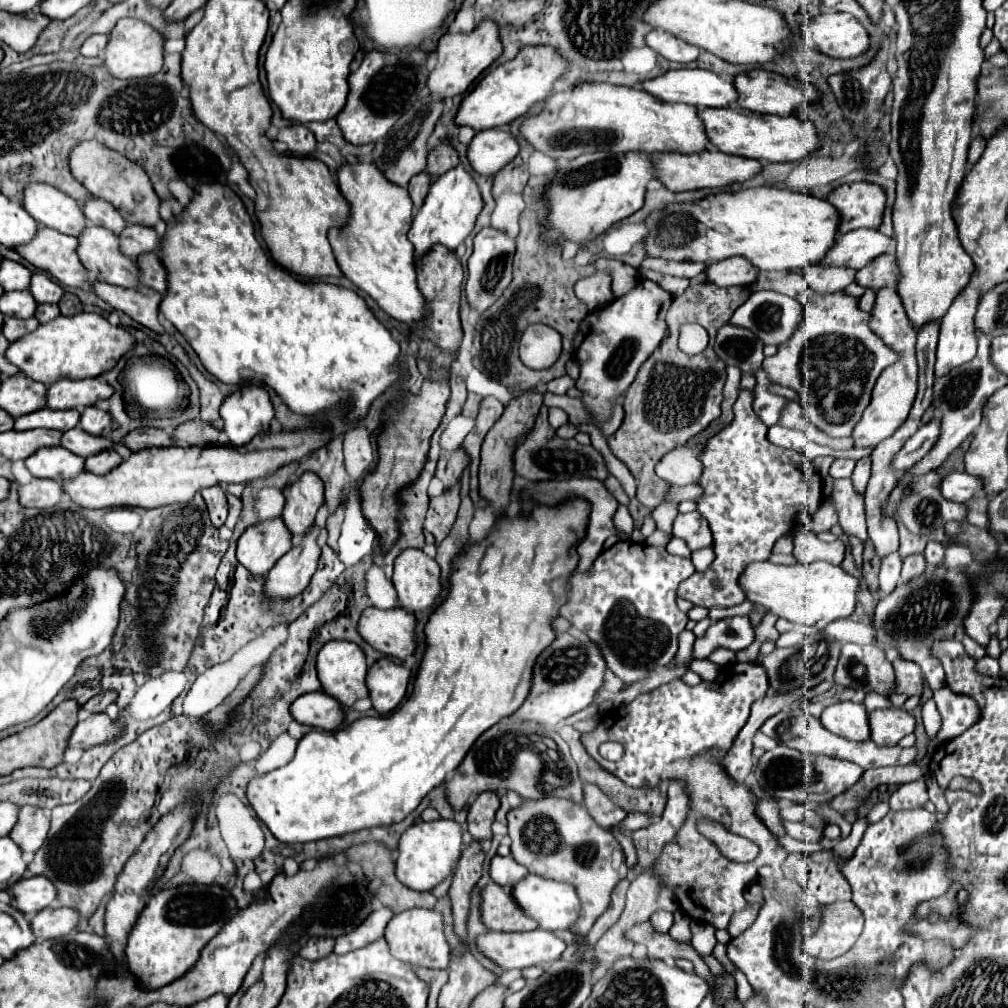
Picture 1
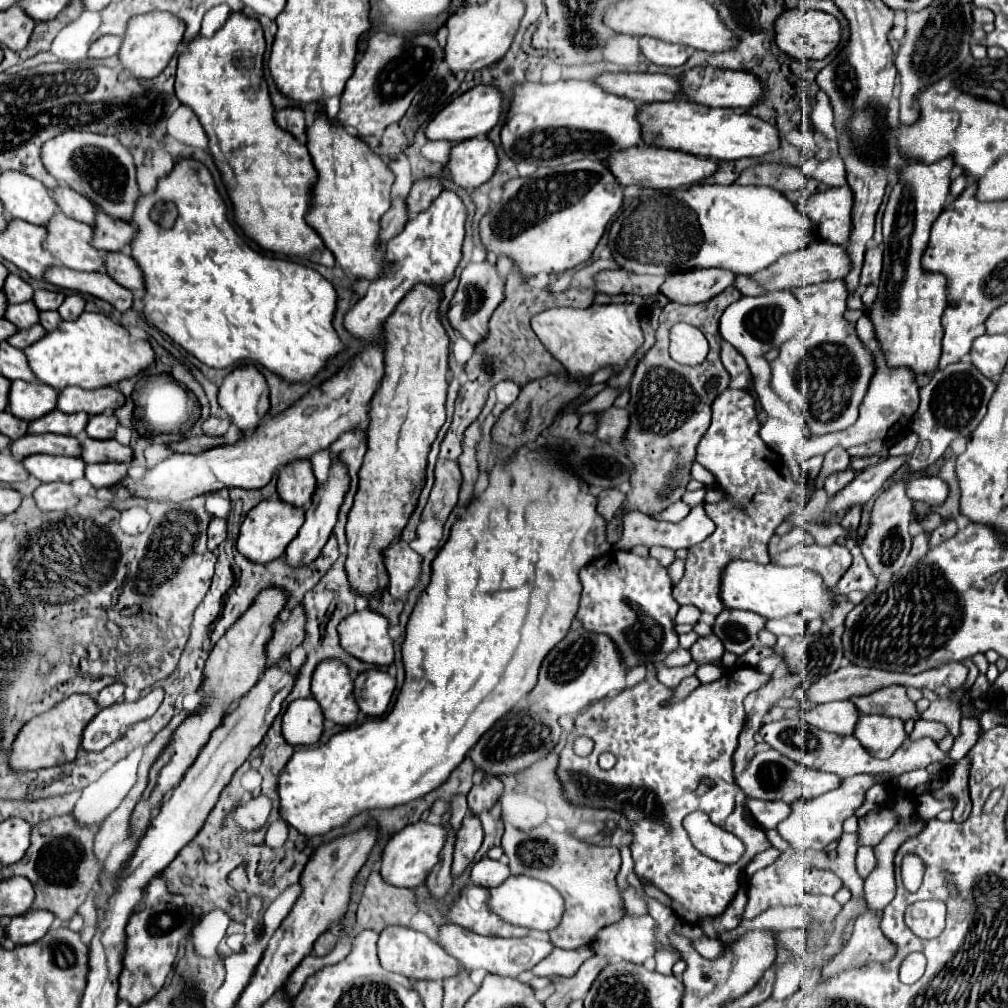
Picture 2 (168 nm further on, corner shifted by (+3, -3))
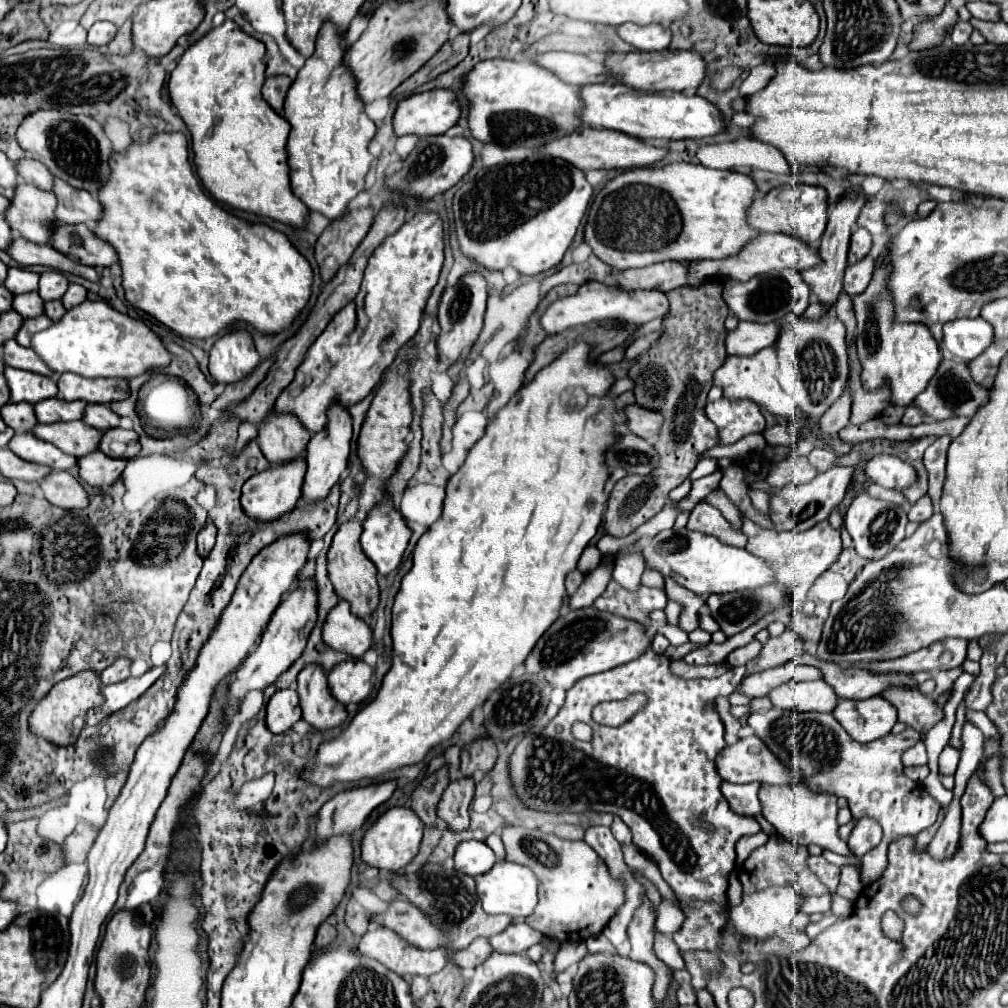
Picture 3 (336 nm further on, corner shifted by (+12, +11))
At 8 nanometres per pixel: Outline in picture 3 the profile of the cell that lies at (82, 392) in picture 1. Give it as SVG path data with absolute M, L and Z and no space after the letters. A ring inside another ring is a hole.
M62 374L58 378L58 396L62 400L108 404L128 398L128 394L130 390L124 378L82 378L78 374Z

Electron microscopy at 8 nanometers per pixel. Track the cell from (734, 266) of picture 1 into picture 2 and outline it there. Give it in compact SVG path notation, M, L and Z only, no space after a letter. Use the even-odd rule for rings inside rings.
M701 268L689 272L677 272L665 278L659 292L673 302L699 304L731 286L735 274L721 268Z

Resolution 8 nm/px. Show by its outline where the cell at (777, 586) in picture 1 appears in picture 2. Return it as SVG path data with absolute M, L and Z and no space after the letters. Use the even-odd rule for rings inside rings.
M733 560L725 566L721 574L721 598L725 608L749 610L765 618L783 618L785 614L811 610L815 614L825 614L833 608L833 592L823 588L819 574L805 570L801 566L775 566L775 564L757 564L749 560Z

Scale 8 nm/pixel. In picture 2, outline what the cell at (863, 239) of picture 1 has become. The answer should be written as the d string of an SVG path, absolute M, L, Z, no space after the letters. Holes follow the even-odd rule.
M813 240L809 246L803 246L803 250L795 250L793 254L783 254L779 262L769 266L769 270L761 270L753 274L755 282L765 290L787 290L787 288L799 288L799 286L811 286L819 282L829 282L837 278L845 278L851 270L851 260L847 256L845 246L835 246L831 242Z

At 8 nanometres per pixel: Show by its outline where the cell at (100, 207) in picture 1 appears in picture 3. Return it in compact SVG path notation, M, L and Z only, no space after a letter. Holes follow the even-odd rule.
M24 158L18 162L18 172L20 172L20 178L28 184L32 184L40 190L46 190L46 192L54 190L56 176L42 162L36 162L32 158Z

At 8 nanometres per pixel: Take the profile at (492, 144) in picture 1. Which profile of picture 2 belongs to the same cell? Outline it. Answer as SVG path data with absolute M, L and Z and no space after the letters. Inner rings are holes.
M479 136L451 146L445 172L457 186L473 190L493 176L497 162L497 150L493 142L489 142L485 136Z

